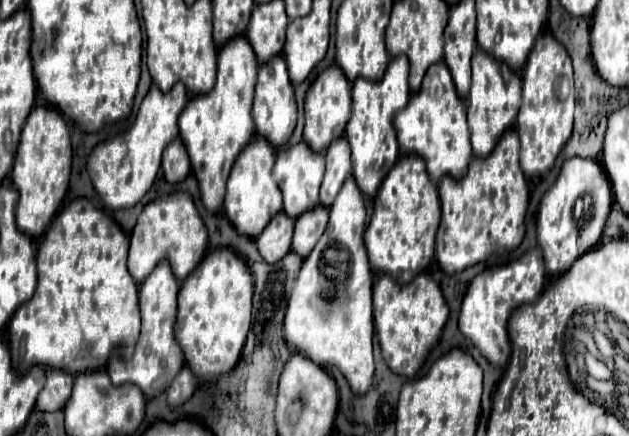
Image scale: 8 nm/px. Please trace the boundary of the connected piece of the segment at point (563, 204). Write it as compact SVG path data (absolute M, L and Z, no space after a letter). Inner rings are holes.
M573 157L563 163L555 185L543 195L539 213L537 213L537 243L541 247L549 275L563 275L583 253L591 251L599 243L605 229L605 221L611 211L611 203L613 203L613 197L611 197L609 177L597 165L597 161ZM585 195L591 195L593 199L591 219L585 221L583 227L577 227L577 221L573 217L573 205L579 197L585 197Z

